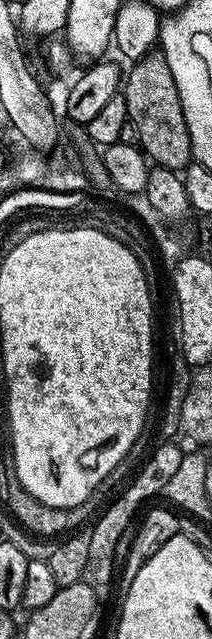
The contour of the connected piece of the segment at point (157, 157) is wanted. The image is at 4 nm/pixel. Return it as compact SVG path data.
M150 50L142 59L127 69L122 80L122 94L126 98L128 119L138 130L144 155L153 165L173 170L183 170L193 162L190 146L190 130L186 130L186 114L182 114L182 102L178 98L178 86L174 86L174 74L166 63L164 53Z

